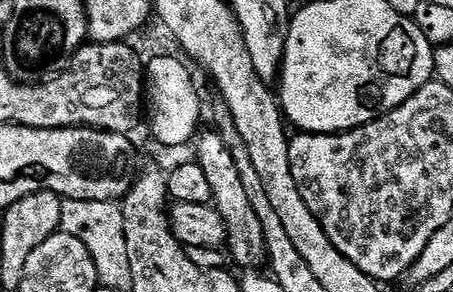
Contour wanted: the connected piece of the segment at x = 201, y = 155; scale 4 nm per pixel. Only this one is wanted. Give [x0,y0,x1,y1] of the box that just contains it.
[195,133,267,268]

